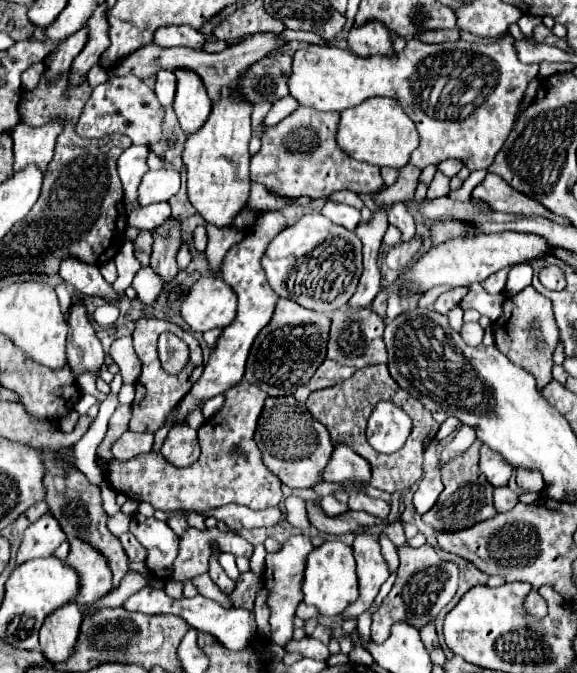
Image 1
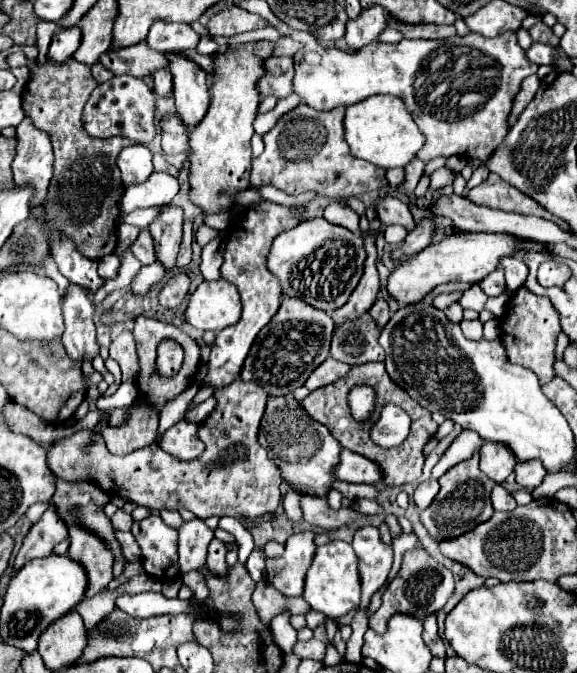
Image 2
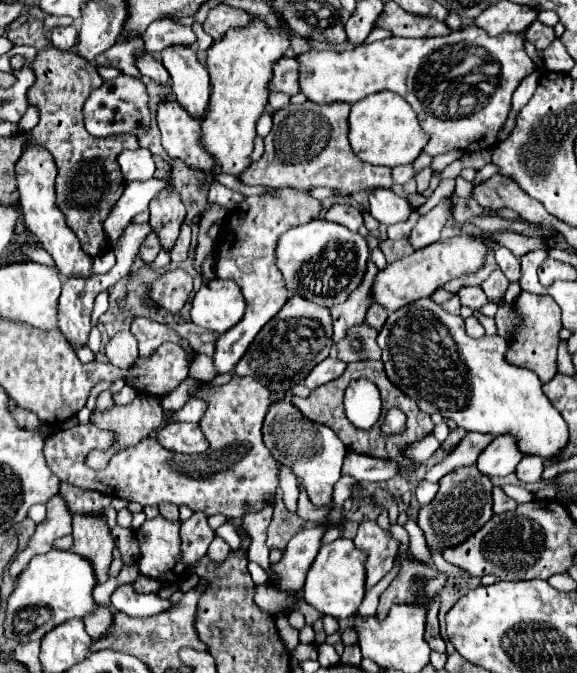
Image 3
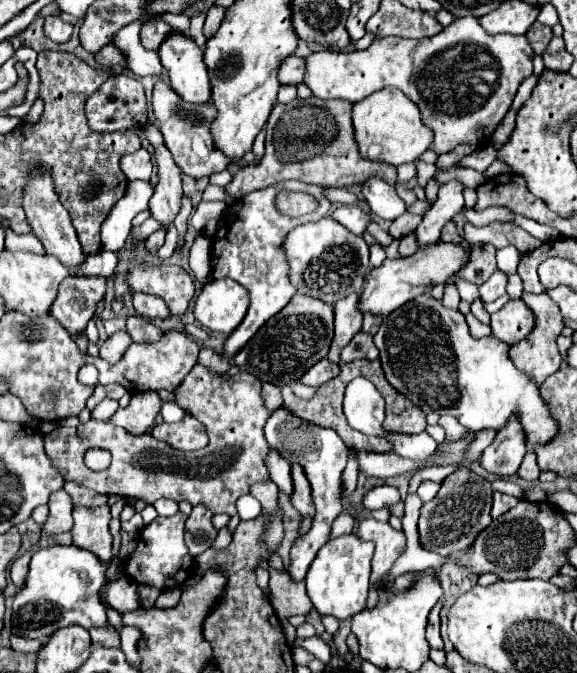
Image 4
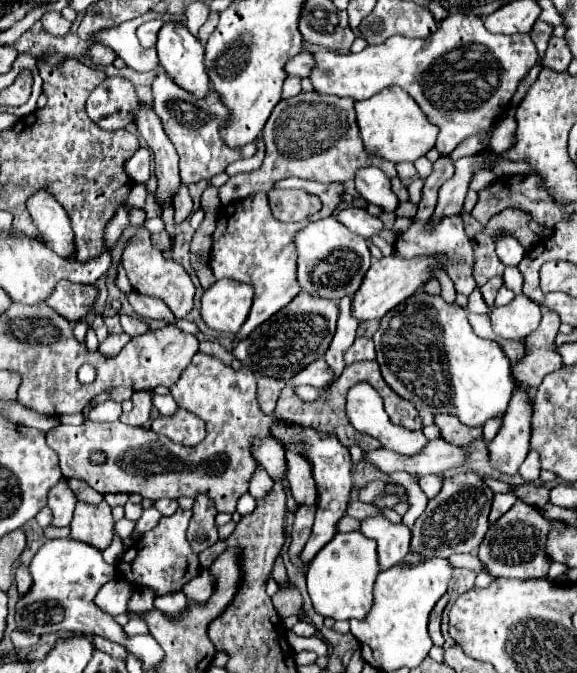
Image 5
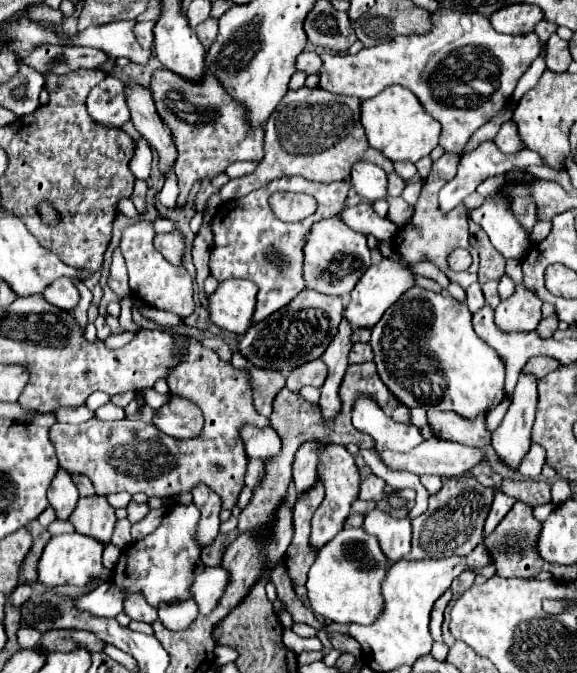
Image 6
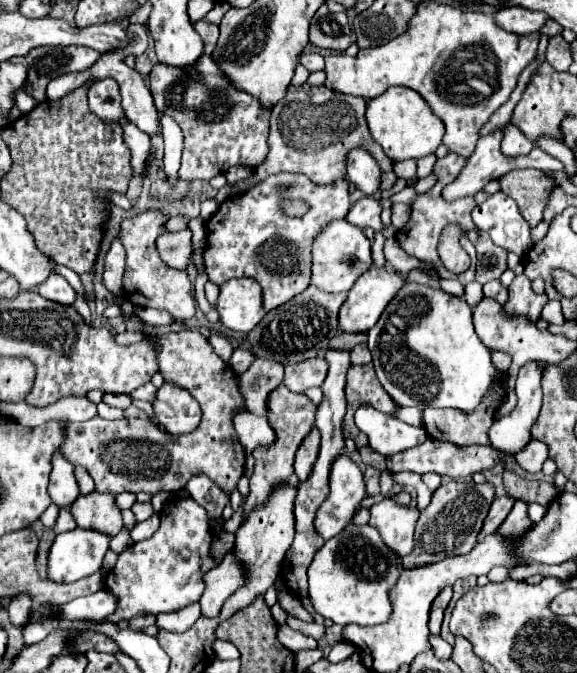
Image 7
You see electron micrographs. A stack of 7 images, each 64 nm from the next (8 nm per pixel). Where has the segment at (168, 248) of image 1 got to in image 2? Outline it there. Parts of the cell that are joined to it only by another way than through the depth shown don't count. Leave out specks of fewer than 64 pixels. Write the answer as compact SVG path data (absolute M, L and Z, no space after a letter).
M166 204L166 206L160 206L160 208L162 208L160 214L148 226L148 230L154 238L158 260L164 262L166 270L170 270L176 264L178 246L180 246L180 240L182 240L184 210L176 204Z

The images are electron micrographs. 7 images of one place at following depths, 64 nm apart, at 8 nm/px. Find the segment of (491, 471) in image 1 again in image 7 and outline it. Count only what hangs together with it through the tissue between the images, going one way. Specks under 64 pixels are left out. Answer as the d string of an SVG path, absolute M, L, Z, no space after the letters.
M528 362L520 368L516 378L518 404L510 416L500 416L488 430L490 444L498 450L516 454L530 442L530 428L536 422L536 416L542 406L542 388L540 388L542 368L538 362Z

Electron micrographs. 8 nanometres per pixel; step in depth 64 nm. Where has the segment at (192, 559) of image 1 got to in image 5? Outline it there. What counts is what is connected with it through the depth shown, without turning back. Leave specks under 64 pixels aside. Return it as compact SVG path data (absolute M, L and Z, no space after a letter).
M200 494L194 500L194 518L188 528L188 542L196 552L202 552L210 548L218 540L218 526L216 526L216 506L212 504L212 498Z

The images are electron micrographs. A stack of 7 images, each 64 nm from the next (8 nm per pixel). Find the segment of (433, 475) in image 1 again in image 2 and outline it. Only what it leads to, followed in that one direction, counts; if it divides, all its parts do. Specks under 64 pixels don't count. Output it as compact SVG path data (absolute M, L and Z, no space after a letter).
M426 480L426 482L422 482L422 484L416 488L416 492L414 492L414 502L416 502L416 506L418 506L420 510L428 508L430 502L434 500L434 496L438 494L438 488L440 488L438 480Z

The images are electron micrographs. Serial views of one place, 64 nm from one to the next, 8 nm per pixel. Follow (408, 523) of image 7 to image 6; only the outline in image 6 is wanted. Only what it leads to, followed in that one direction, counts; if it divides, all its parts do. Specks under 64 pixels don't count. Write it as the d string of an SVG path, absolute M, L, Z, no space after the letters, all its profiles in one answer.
M374 508L366 514L364 530L378 536L378 542L390 562L396 562L410 552L410 518L394 518L388 512Z

